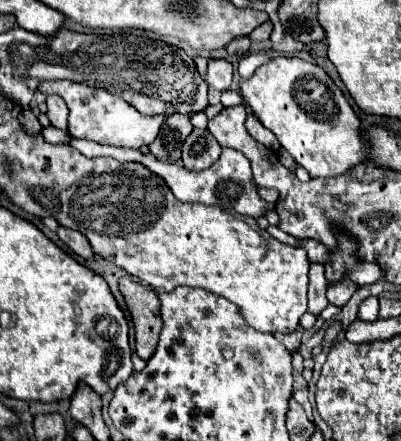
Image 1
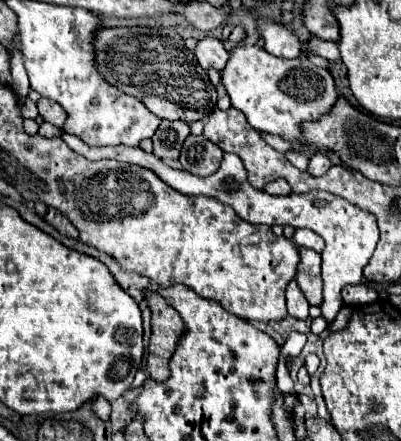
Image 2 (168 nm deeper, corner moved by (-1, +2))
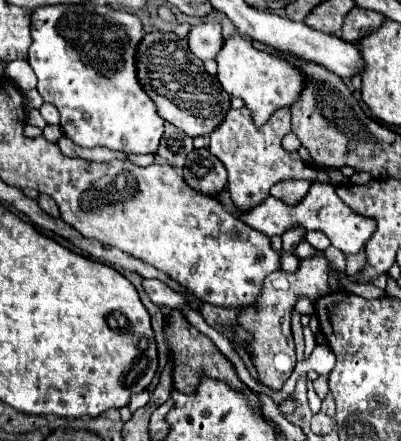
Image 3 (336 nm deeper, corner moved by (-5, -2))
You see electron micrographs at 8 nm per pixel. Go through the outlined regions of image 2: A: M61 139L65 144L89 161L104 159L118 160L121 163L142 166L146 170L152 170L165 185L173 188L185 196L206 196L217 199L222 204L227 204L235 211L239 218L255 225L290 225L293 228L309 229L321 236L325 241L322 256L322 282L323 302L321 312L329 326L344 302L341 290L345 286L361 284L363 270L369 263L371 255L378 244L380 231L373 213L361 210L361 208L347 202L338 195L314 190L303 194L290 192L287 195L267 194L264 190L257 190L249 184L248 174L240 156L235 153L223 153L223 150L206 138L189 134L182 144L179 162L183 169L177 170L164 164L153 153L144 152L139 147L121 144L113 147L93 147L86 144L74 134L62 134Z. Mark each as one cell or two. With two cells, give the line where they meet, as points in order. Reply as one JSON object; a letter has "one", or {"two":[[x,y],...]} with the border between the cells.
{"A":{"two":[[223,153],[219,166],[212,174],[202,176],[185,169],[182,170]]}}

